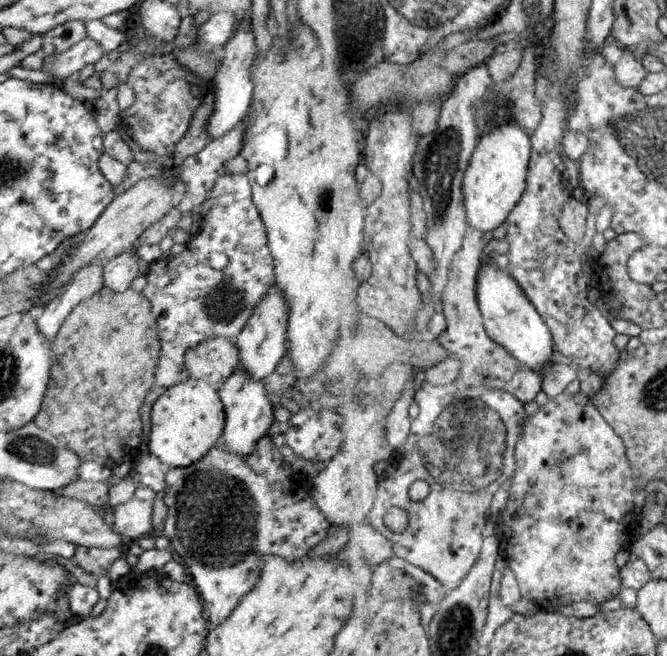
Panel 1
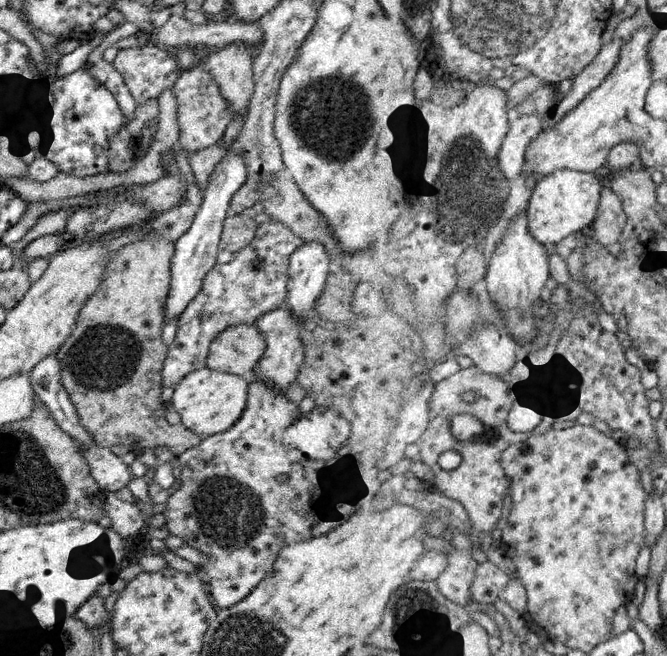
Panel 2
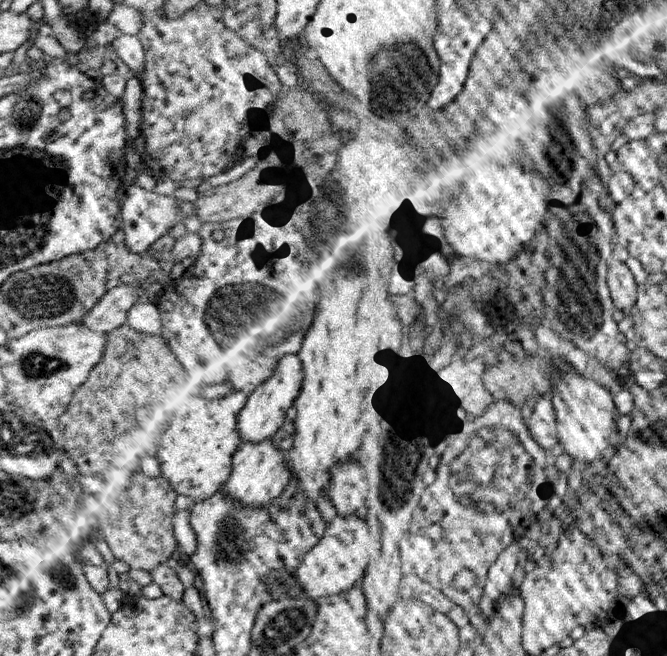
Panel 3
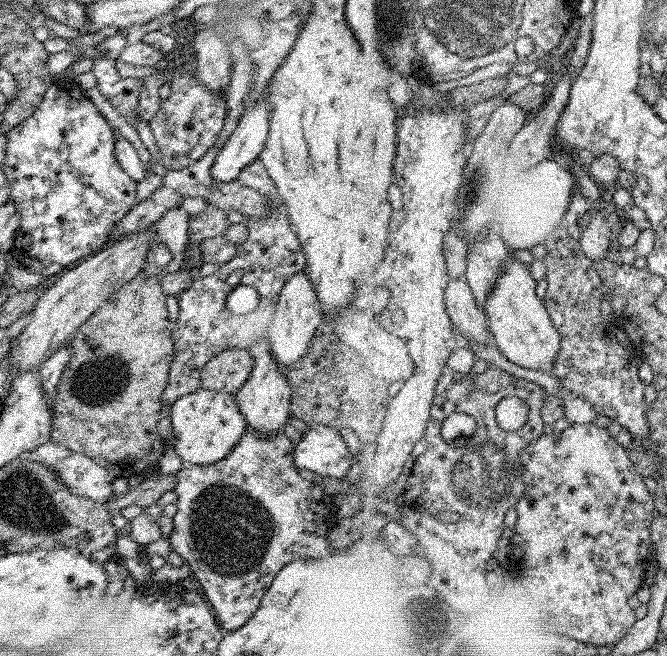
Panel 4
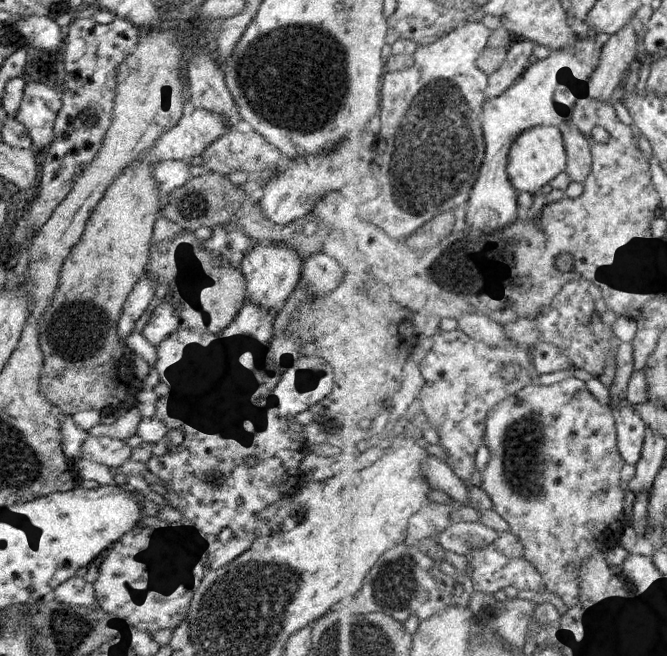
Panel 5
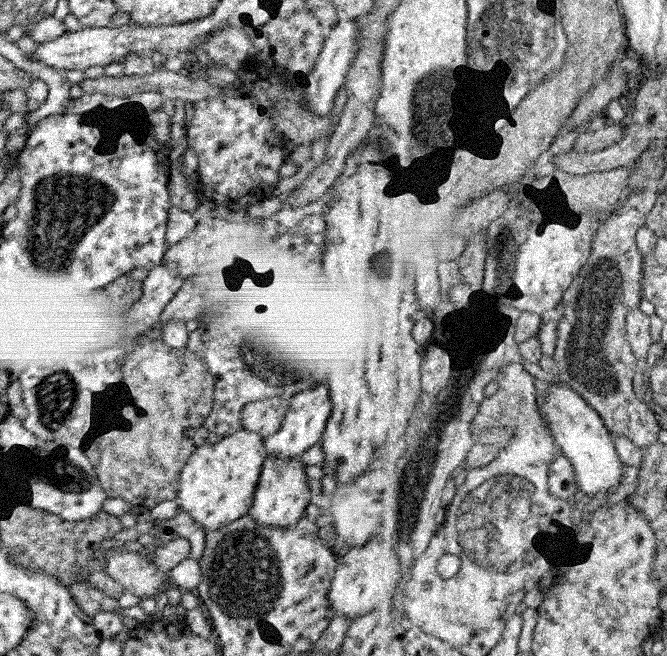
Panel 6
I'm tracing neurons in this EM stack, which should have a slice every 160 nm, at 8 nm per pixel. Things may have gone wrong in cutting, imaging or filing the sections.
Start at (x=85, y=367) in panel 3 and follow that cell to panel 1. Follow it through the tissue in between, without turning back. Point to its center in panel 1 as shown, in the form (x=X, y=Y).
(x=9, y=363)

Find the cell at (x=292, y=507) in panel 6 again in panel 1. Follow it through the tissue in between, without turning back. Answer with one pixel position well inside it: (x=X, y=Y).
(x=248, y=414)

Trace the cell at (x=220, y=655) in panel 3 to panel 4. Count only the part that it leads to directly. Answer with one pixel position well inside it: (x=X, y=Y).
(x=236, y=523)

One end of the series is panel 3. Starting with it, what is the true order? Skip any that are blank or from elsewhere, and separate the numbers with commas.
3, 6, 1, 4, 2, 5

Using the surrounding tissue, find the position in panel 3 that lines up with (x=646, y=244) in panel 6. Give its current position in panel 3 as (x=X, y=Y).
(x=620, y=186)

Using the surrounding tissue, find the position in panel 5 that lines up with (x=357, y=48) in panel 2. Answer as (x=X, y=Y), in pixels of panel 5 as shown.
(x=320, y=10)

